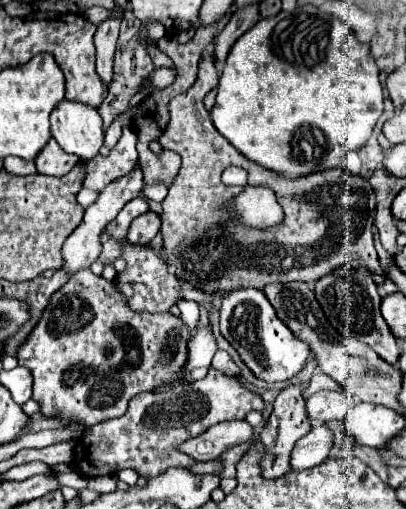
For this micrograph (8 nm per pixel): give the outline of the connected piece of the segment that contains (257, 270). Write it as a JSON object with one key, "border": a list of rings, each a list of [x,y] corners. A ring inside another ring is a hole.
{"border":[[[208,51],[206,57],[200,63],[198,79],[196,83],[184,93],[170,101],[170,123],[168,129],[158,137],[158,143],[162,149],[176,151],[182,157],[182,169],[176,177],[174,185],[168,189],[168,197],[162,203],[162,257],[168,265],[176,267],[174,275],[190,285],[194,285],[200,291],[206,293],[230,293],[236,289],[264,289],[270,283],[290,283],[290,281],[318,281],[324,277],[324,273],[332,273],[344,263],[352,263],[354,267],[366,265],[370,271],[376,271],[378,257],[374,251],[374,243],[368,245],[368,259],[356,257],[352,241],[360,235],[360,229],[372,223],[372,213],[376,207],[374,191],[370,183],[358,175],[346,173],[342,167],[328,169],[326,173],[314,173],[312,177],[302,177],[298,181],[286,181],[282,177],[270,177],[266,169],[258,169],[258,165],[250,165],[246,157],[240,157],[240,153],[226,141],[222,135],[214,129],[208,111],[204,109],[204,97],[208,91],[212,91],[218,85],[218,67],[214,65],[212,53]],[[236,165],[248,171],[248,185],[256,187],[268,187],[276,193],[276,201],[280,203],[284,211],[284,219],[280,225],[270,229],[256,229],[246,227],[236,221],[230,213],[230,201],[244,191],[244,187],[228,187],[222,183],[220,175],[226,167]]]}

